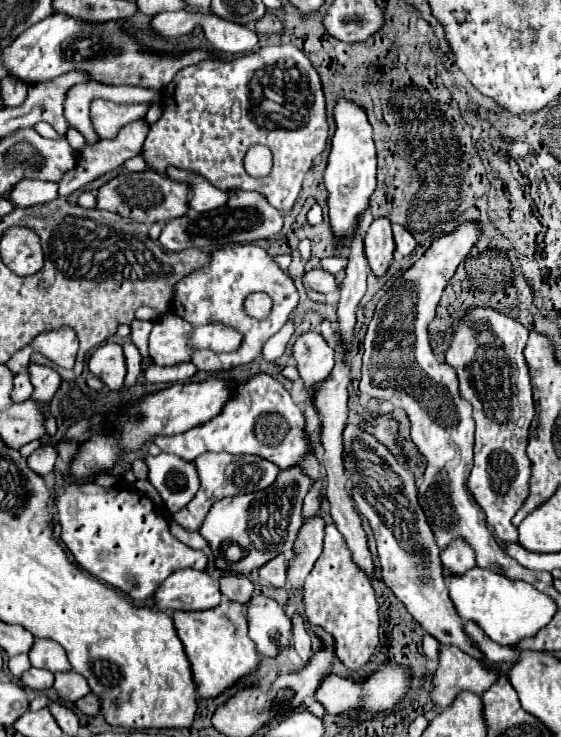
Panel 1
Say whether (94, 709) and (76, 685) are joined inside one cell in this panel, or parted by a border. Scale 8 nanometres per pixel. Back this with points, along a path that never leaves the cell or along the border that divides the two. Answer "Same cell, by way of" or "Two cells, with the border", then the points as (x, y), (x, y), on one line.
Two cells, with the border (75, 704), (80, 699), (82, 699), (82, 697), (89, 695), (91, 692)

